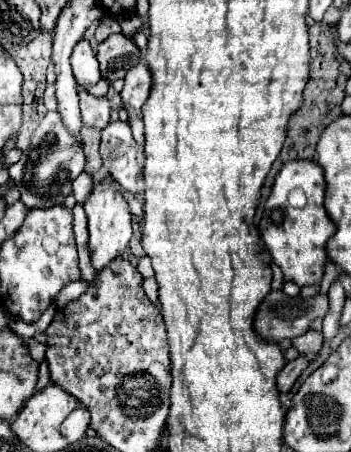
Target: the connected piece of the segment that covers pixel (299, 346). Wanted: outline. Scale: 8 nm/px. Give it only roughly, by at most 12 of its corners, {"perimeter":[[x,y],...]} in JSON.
{"perimeter":[[309,329],[295,339],[293,347],[301,353],[317,353],[323,337]]}

